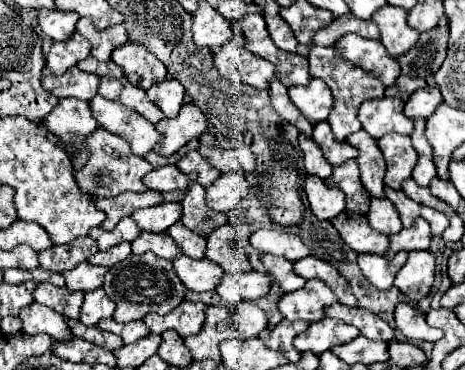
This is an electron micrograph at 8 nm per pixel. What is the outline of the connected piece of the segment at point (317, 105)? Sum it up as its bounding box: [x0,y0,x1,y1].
[289,78,333,124]

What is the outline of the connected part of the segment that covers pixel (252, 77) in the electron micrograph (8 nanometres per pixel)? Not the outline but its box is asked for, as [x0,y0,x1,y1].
[211,34,275,88]

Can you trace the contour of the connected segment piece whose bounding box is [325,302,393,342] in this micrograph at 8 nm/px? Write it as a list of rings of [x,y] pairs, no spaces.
[[[335,302],[325,314],[329,318],[335,318],[335,320],[341,320],[359,328],[359,332],[371,340],[385,340],[385,342],[393,340],[393,330],[387,326],[387,322],[383,322],[379,316],[375,316],[373,312],[365,308],[359,308],[359,306],[349,308],[349,306]]]

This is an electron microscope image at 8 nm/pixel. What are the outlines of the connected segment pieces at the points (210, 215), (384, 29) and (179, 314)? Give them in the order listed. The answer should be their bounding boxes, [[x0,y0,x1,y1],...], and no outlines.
[[181,182,227,236],[371,6,419,58],[143,300,205,338]]

